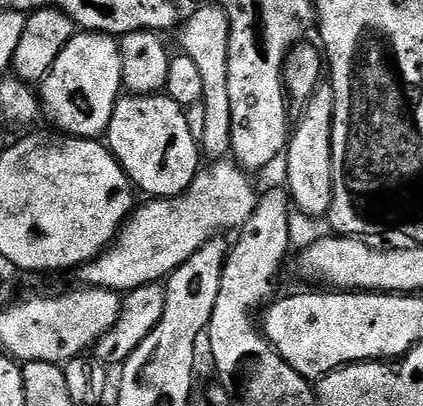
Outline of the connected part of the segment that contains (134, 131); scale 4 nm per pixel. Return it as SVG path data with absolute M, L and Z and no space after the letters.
M128 93L117 99L106 132L106 146L120 162L129 180L139 190L141 187L148 197L170 199L181 195L202 167L200 145L194 133L190 133L185 108L179 107L166 93Z

